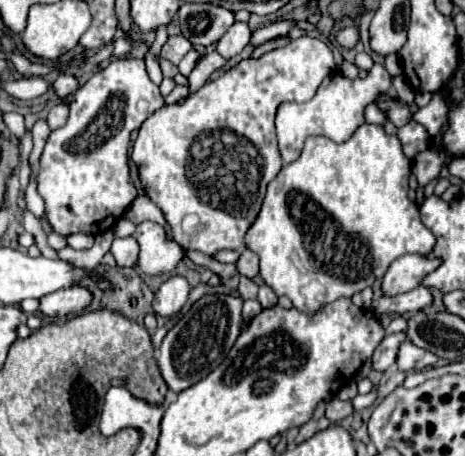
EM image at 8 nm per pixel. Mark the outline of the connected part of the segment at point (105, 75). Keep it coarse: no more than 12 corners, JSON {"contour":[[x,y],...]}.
{"contour":[[117,58],[41,154],[53,232],[101,234],[135,200],[129,136],[163,106]]}

